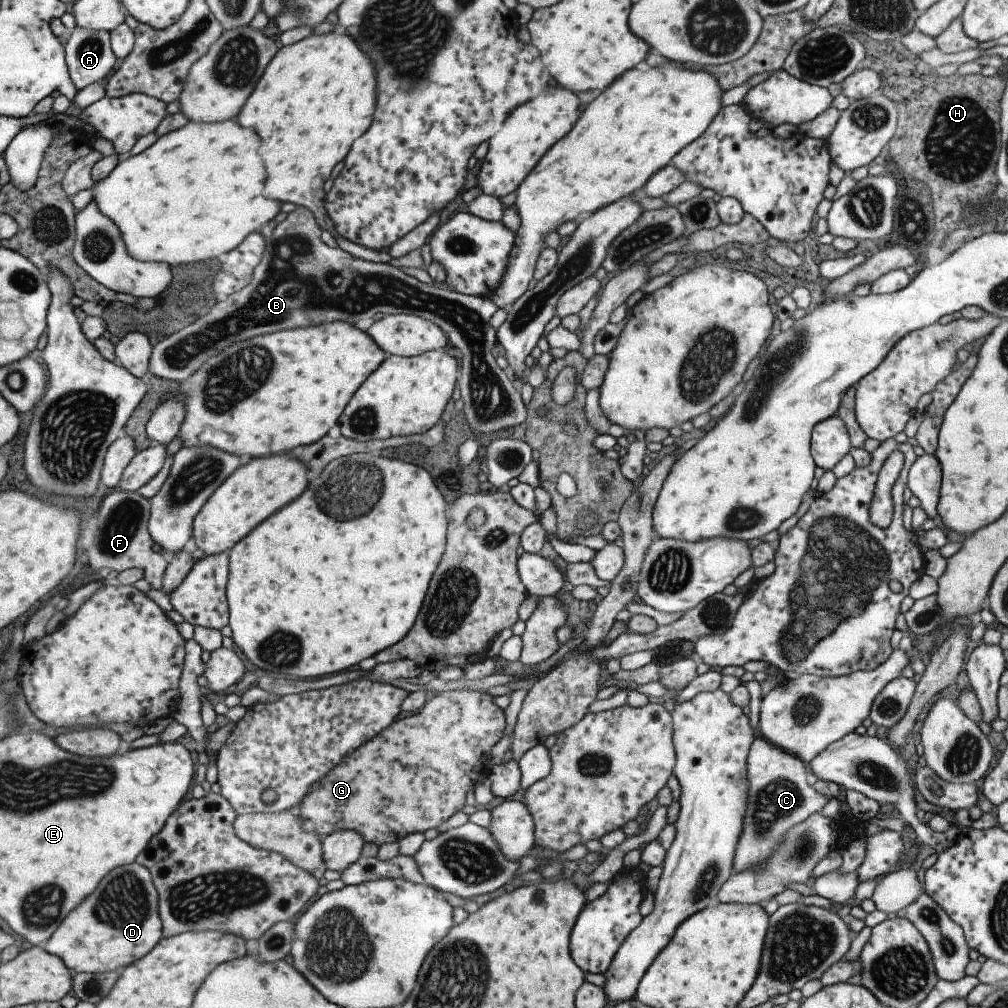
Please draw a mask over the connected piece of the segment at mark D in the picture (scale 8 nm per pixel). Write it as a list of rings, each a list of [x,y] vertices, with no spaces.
[[[135,862],[115,867],[99,880],[89,896],[65,916],[41,947],[45,952],[58,956],[72,974],[115,971],[119,966],[126,967],[139,960],[163,937],[162,922],[158,917],[157,907],[158,894],[145,867]]]

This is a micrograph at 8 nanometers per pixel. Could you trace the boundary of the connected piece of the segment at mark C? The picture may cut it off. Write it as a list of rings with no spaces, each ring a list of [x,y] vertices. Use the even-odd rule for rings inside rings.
[[[756,735],[749,745],[746,758],[746,777],[748,780],[748,799],[732,860],[733,872],[765,866],[766,858],[777,846],[781,837],[794,824],[806,816],[820,811],[830,799],[817,793],[805,782],[807,771],[805,763],[798,757],[782,751],[777,745]]]

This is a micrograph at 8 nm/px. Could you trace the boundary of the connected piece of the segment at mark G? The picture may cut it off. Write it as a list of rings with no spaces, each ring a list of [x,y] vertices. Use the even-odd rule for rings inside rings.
[[[452,690],[443,691],[437,695],[431,696],[426,700],[417,712],[405,718],[393,721],[389,726],[380,730],[373,738],[366,740],[361,746],[354,748],[348,752],[341,760],[323,775],[313,786],[309,789],[303,799],[295,806],[298,810],[298,816],[301,821],[301,828],[308,833],[315,833],[317,836],[325,836],[332,832],[348,830],[356,832],[364,842],[371,842],[375,846],[385,844],[385,842],[398,842],[407,834],[413,832],[425,832],[428,828],[437,828],[441,822],[445,822],[449,816],[455,814],[463,808],[465,800],[465,792],[473,788],[477,780],[481,780],[481,776],[475,773],[475,770],[481,770],[479,766],[479,757],[482,754],[489,754],[489,750],[501,738],[503,728],[505,728],[505,719],[503,710],[499,709],[491,699],[489,694],[480,693],[477,690]]]

